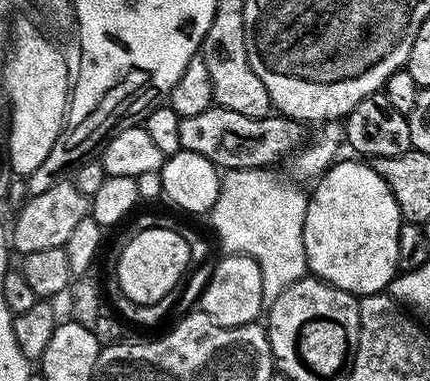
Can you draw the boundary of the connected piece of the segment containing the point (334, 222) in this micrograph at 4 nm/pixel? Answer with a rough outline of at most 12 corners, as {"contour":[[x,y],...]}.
{"contour":[[367,161],[336,162],[307,205],[314,278],[381,295],[403,211]]}

